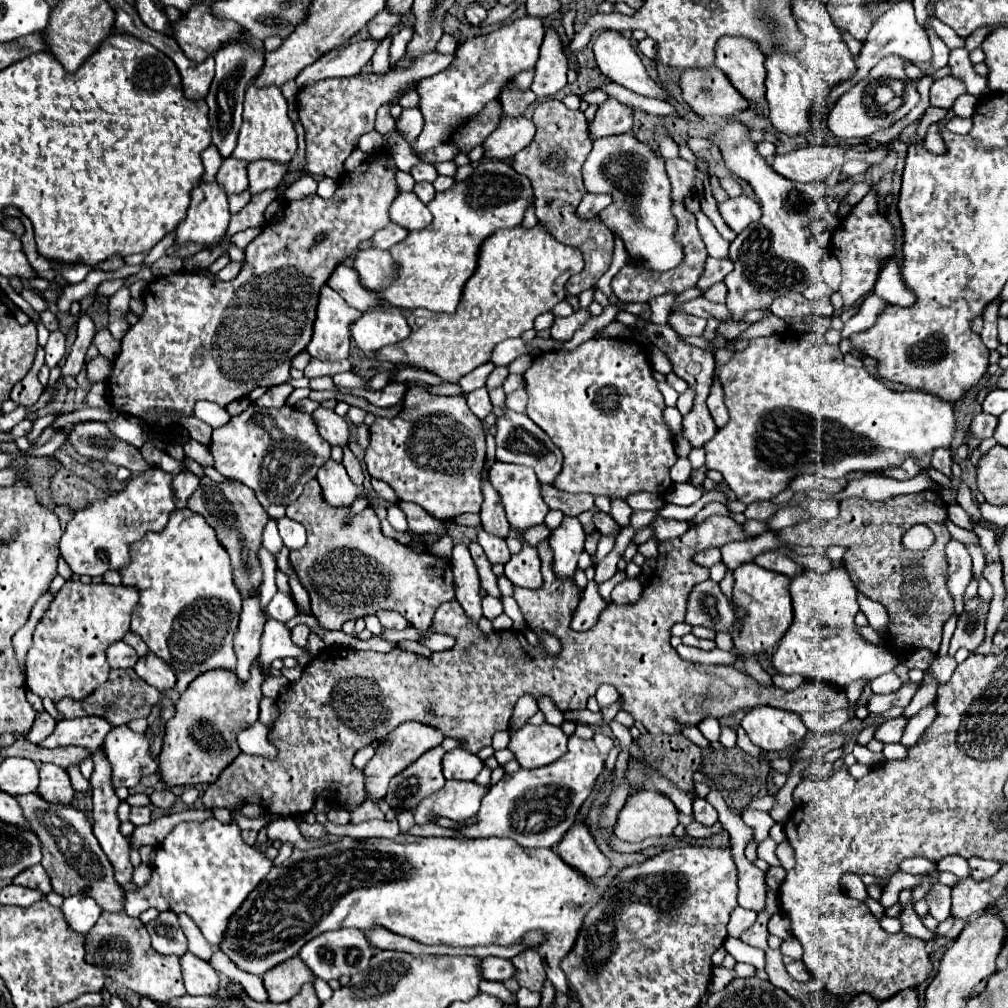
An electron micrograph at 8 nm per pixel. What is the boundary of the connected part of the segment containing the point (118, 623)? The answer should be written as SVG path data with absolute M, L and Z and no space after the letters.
M68 580L58 590L54 602L34 630L34 640L26 654L26 688L40 698L50 698L52 702L60 702L62 698L84 700L88 694L92 694L92 690L104 684L108 678L110 666L106 662L106 648L126 636L134 606L136 590L124 590L124 586L108 586L104 582L82 584L80 580Z

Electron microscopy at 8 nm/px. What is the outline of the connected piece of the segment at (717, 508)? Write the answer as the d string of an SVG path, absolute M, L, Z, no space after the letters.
M712 502L706 505L706 508L703 508L694 518L688 521L690 527L697 526L702 522L702 520L706 519L711 515L723 515L730 516L730 510L724 506L724 504L718 504L718 502Z

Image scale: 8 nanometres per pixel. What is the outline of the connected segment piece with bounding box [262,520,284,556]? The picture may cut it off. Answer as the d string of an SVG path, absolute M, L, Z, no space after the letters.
M268 520L266 526L264 526L264 542L262 542L274 556L278 554L278 550L284 546L282 544L282 538L278 534L278 528L276 528L276 522L274 520Z

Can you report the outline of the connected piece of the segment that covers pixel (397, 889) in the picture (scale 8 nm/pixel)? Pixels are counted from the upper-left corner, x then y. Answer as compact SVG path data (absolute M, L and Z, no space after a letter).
M398 834L394 840L388 838L366 838L366 840L354 840L354 838L342 838L338 842L320 846L320 848L312 848L312 850L294 850L292 856L280 864L280 866L272 866L272 870L268 872L268 876L248 894L248 898L242 902L242 906L230 916L228 922L228 930L224 934L224 940L220 942L220 950L242 970L248 974L256 974L262 976L266 970L278 966L280 962L296 956L300 952L300 948L310 942L314 936L328 932L328 930L338 930L338 928L358 928L362 932L372 930L376 926L386 928L394 934L412 938L416 942L422 944L448 944L448 946L484 946L484 944L500 944L500 946L508 946L508 944L516 944L520 940L520 934L532 930L532 928L540 928L546 932L546 940L536 948L538 954L544 960L544 968L546 968L546 978L554 984L554 988L562 994L568 994L568 982L564 972L560 970L560 960L564 958L564 954L568 954L568 950L572 950L572 942L576 940L576 930L580 930L580 922L584 918L584 914L596 904L600 902L604 894L604 888L594 886L592 882L580 878L580 874L576 874L576 870L572 870L566 862L560 860L560 856L550 850L550 848L522 848L520 844L512 842L510 838L468 838L468 840L458 840L458 838L418 838L418 836L408 836L408 834Z

